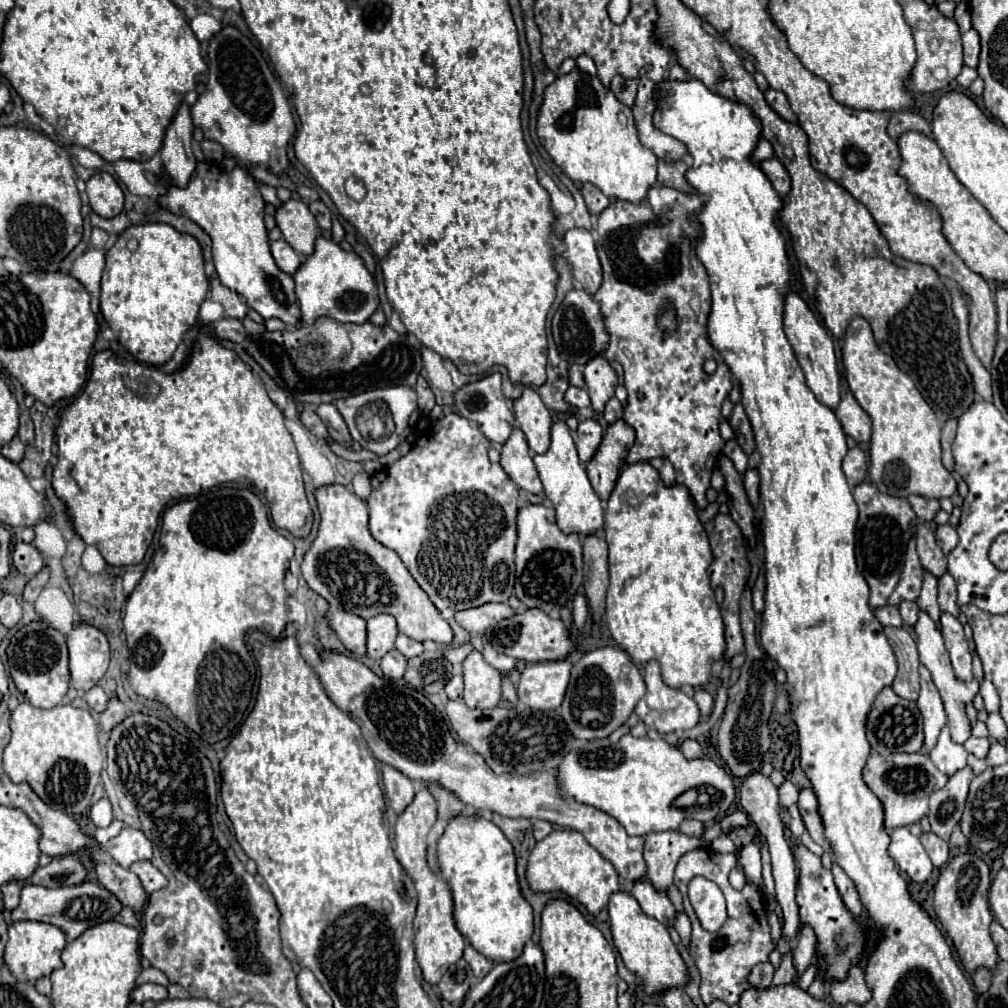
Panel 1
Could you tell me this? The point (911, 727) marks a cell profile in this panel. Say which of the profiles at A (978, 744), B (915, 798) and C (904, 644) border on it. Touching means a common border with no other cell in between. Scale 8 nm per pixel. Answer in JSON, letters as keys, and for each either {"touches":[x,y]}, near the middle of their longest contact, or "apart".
{"A":"apart","B":{"touches":[895,753]},"C":{"touches":[900,695]}}

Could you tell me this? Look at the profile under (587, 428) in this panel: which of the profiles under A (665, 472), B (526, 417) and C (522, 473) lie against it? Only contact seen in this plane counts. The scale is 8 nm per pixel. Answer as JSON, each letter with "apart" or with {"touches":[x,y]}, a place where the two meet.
{"A":"apart","B":"apart","C":"apart"}

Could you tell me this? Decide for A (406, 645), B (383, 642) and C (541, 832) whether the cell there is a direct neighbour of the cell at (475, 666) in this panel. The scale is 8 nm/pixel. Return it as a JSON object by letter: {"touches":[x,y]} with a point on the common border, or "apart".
{"A":"apart","B":"apart","C":"apart"}

